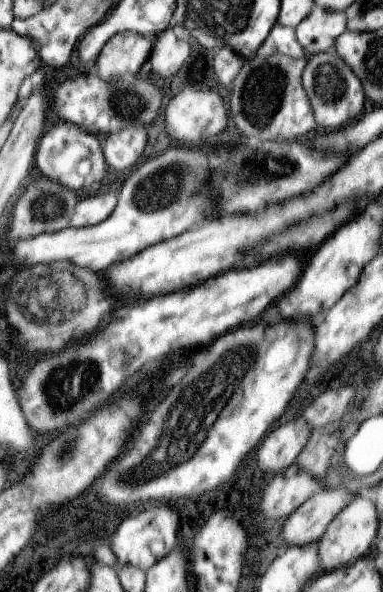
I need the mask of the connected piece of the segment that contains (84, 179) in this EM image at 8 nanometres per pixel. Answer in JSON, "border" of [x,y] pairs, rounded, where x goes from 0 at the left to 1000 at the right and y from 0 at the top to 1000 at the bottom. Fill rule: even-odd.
{"border":[[[183,206],[157,208],[104,230],[86,274],[110,297],[151,307],[193,326],[204,319],[230,319],[245,306],[256,309],[282,284],[264,253],[264,231],[230,225]]]}

